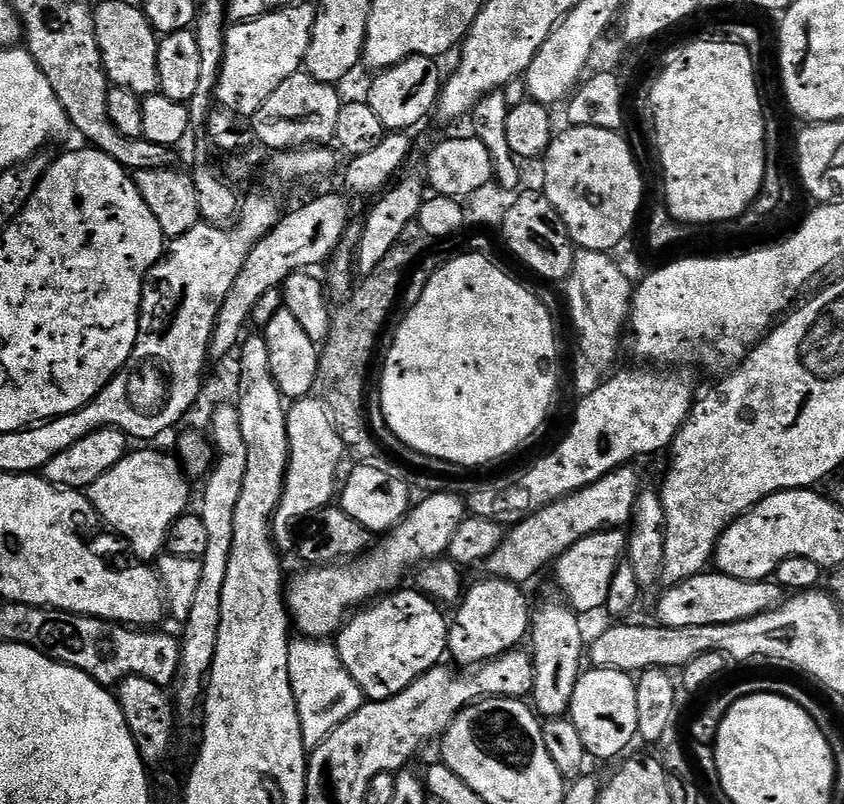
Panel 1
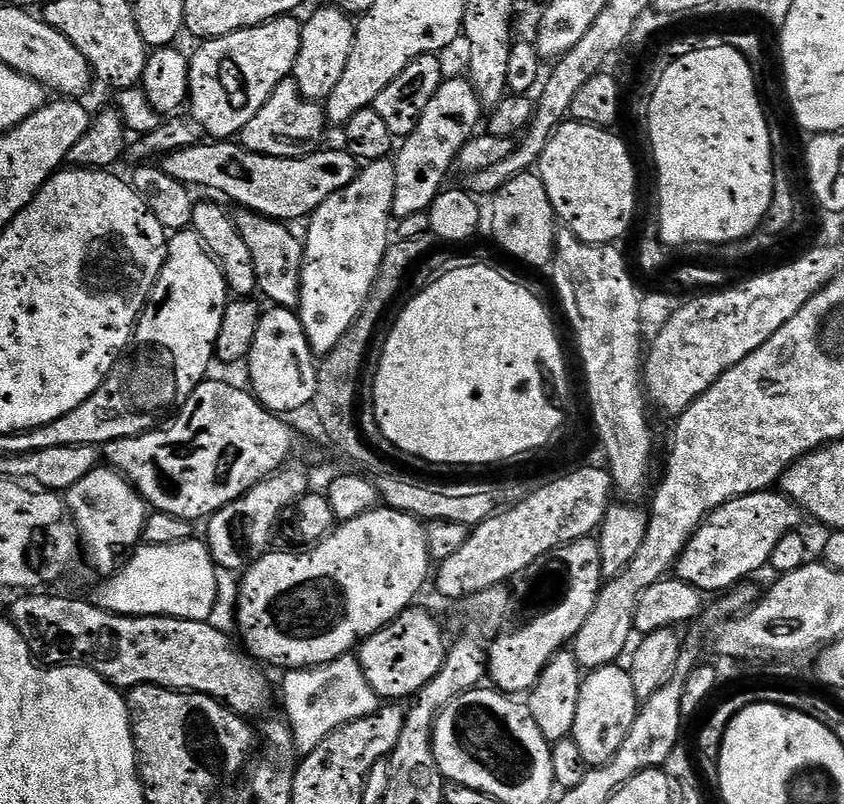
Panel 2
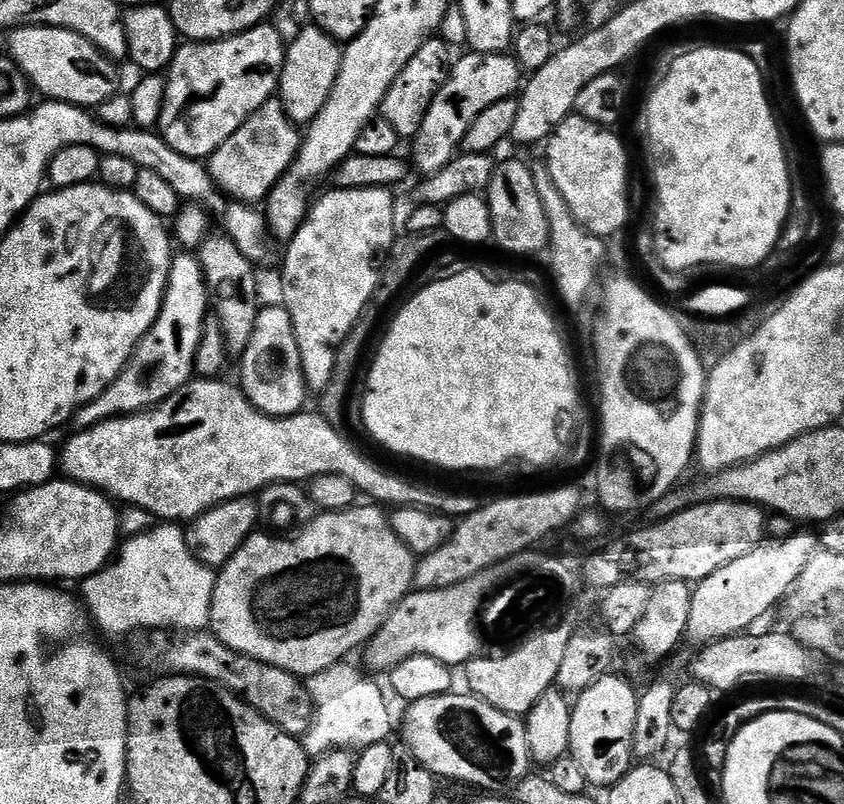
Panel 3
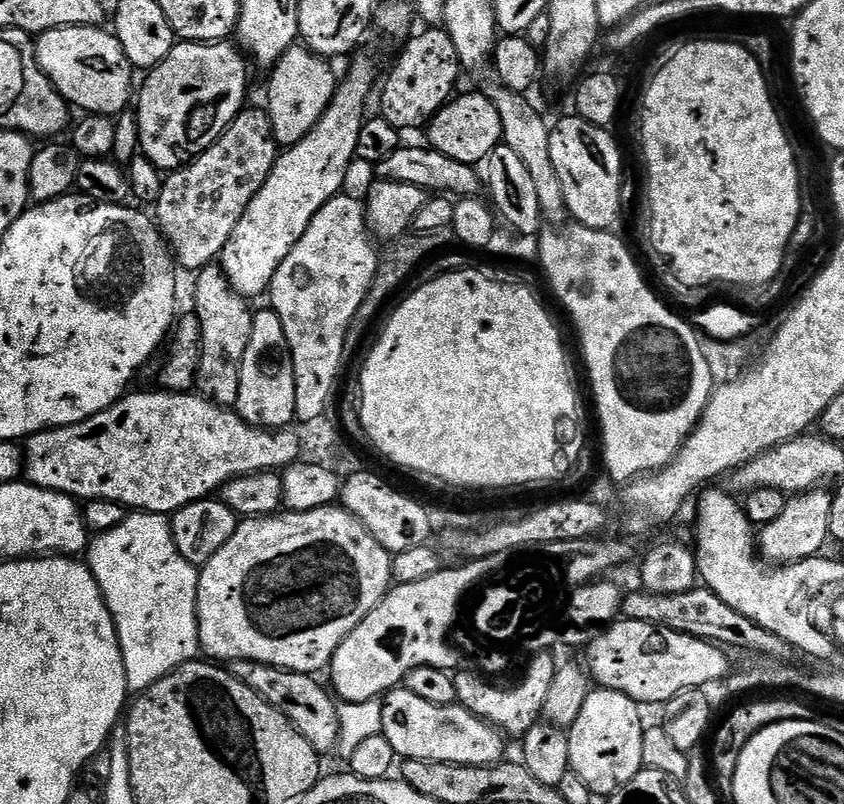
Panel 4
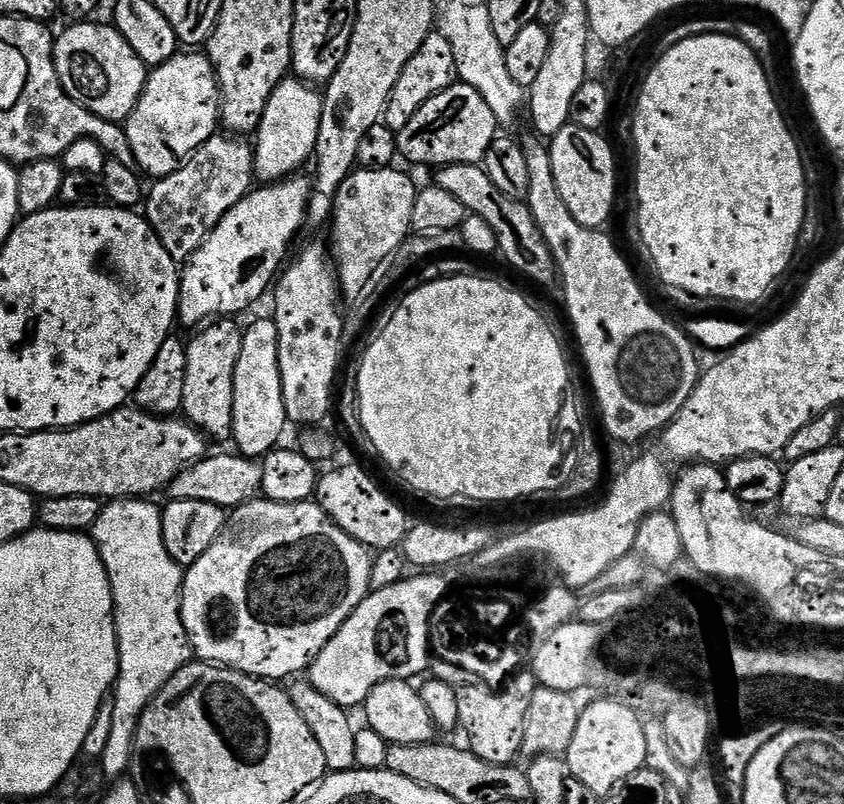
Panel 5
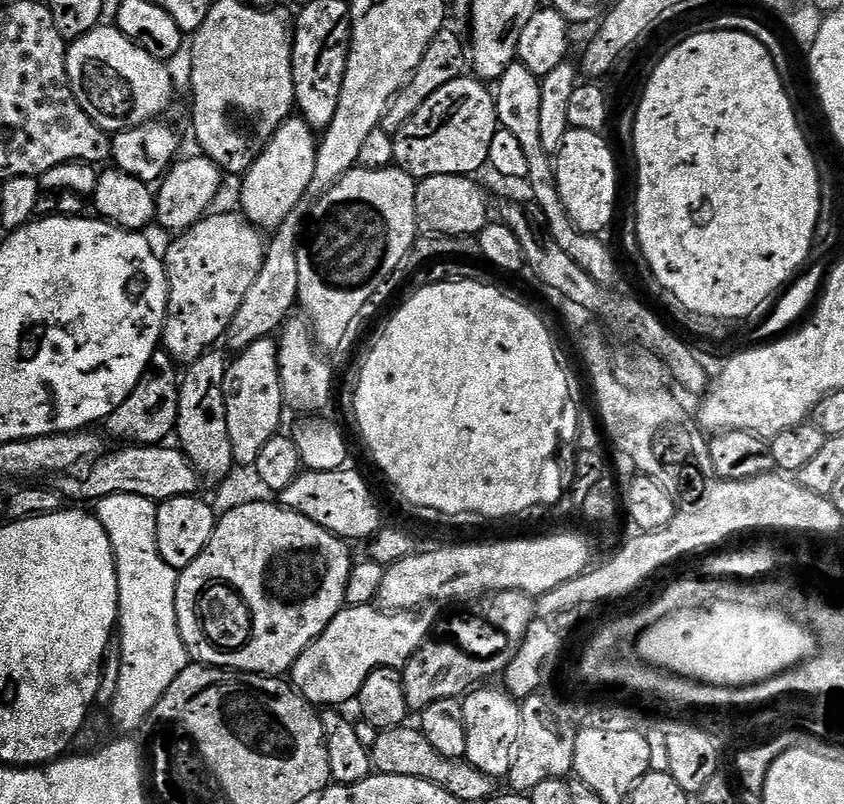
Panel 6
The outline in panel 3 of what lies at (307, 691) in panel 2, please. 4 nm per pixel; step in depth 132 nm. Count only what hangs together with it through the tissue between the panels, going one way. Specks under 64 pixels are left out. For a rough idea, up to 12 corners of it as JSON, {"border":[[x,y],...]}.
{"border":[[367,671],[307,677],[309,757],[388,740],[392,712]]}

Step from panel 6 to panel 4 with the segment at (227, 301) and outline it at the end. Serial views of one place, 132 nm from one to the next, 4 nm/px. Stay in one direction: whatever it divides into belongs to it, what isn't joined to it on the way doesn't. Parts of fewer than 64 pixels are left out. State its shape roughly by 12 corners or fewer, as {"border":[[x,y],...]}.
{"border":[[356,54],[322,118],[277,155],[218,257],[265,295],[356,160],[375,62]]}

